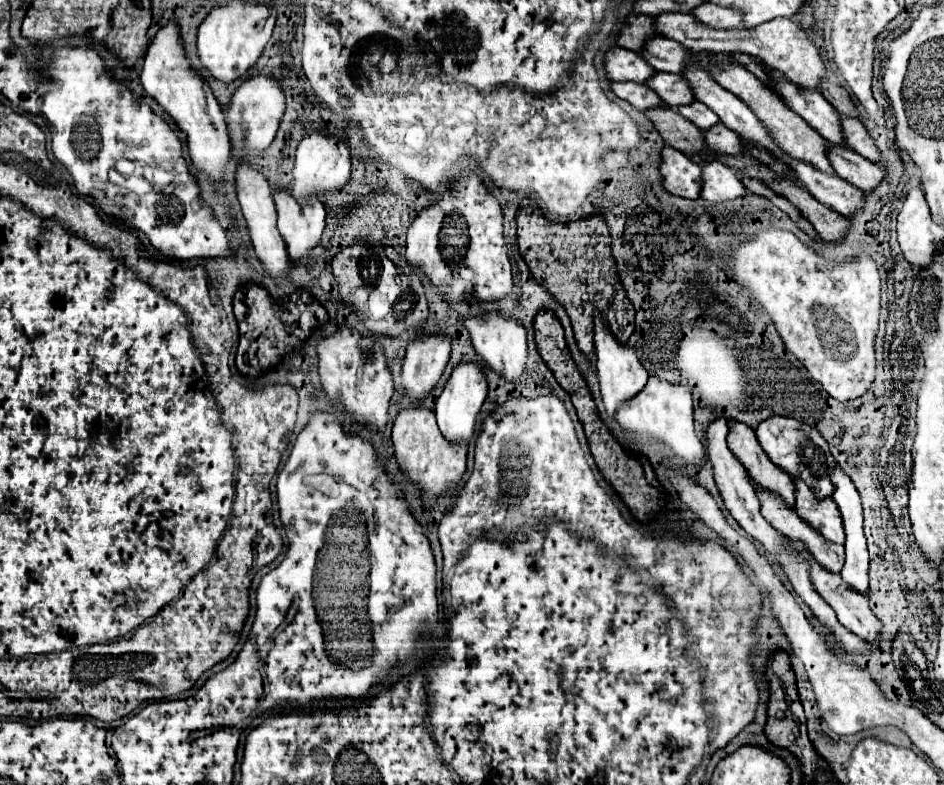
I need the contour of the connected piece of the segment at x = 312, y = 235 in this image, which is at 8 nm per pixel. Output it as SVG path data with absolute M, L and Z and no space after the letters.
M276 191L274 203L278 209L278 231L286 241L290 259L296 263L310 255L320 245L324 233L326 211L316 199L310 199L306 207L298 205L288 191Z

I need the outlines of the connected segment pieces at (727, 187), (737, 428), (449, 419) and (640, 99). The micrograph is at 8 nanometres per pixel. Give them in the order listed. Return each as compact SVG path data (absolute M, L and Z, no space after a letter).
M710 161L702 165L702 199L710 203L720 203L742 197L744 193L746 187L730 167L720 165L720 161Z
M728 421L728 427L730 427L730 433L728 433L730 451L746 467L750 479L758 487L766 487L772 493L778 493L778 497L782 497L786 505L792 507L796 499L792 477L788 477L788 473L784 473L782 469L774 467L768 461L764 449L758 445L756 433L748 425Z
M460 363L452 371L452 375L450 375L442 395L436 399L436 407L434 407L440 433L446 435L446 441L452 441L456 445L458 443L464 443L464 445L470 443L470 439L474 435L474 427L476 427L476 417L478 417L480 407L486 399L486 391L488 391L488 385L486 385L486 379L484 379L478 365Z
M612 83L612 91L620 99L630 101L640 111L648 111L652 107L666 107L666 103L658 95L654 95L654 91L650 91L650 87L644 83Z

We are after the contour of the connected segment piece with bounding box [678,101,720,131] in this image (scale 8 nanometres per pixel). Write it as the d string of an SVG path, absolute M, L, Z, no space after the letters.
M694 101L692 105L680 107L678 111L680 111L682 117L686 117L688 121L692 121L692 123L694 123L698 129L702 129L702 131L714 127L714 125L720 121L718 115L716 115L712 109L708 109L706 105L702 105L700 101Z

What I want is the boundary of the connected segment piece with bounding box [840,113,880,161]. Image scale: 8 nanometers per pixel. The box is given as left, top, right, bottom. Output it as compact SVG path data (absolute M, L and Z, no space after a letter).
M840 113L840 123L842 123L842 135L846 145L850 145L850 149L854 149L856 153L862 153L862 157L870 159L870 161L880 161L880 153L876 149L876 145L872 143L868 131L864 129L864 125L858 119L852 119L844 113Z

